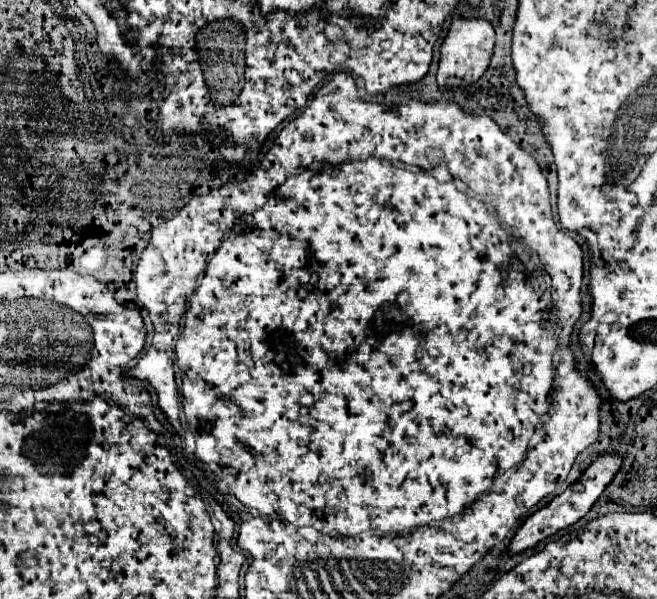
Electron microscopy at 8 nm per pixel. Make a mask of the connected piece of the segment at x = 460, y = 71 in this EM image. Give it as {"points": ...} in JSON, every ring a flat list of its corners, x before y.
{"points":[[454,19,440,47,442,57,438,67,438,85,442,89,456,89,478,81,490,63,492,49,494,49,494,29,486,19]]}

